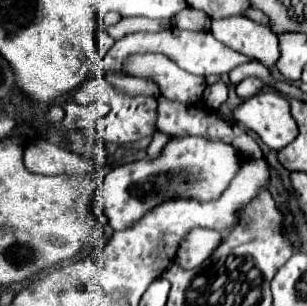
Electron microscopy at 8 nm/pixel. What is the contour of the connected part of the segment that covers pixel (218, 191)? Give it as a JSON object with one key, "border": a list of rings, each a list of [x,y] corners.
{"border":[[[172,136],[158,158],[144,158],[114,168],[104,180],[100,202],[110,218],[110,226],[114,230],[124,230],[130,224],[136,224],[154,206],[172,198],[190,198],[198,202],[218,200],[230,180],[238,174],[244,160],[246,158],[234,146],[222,140],[208,140],[204,136]]]}

